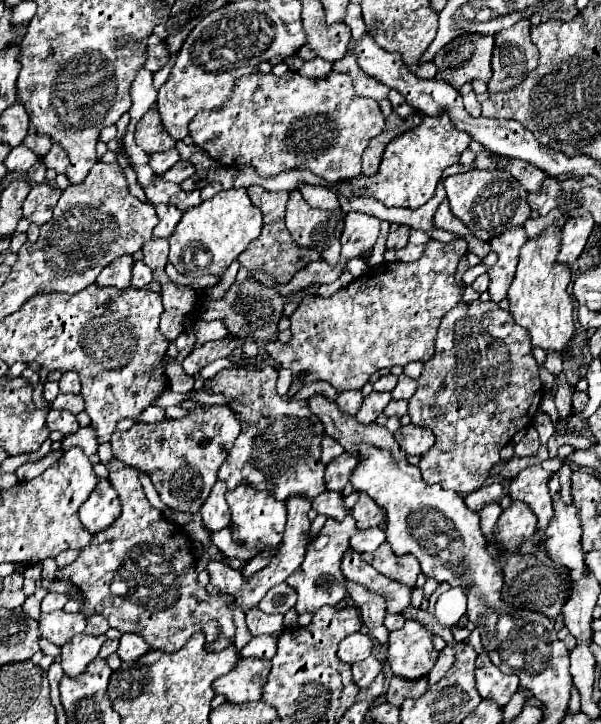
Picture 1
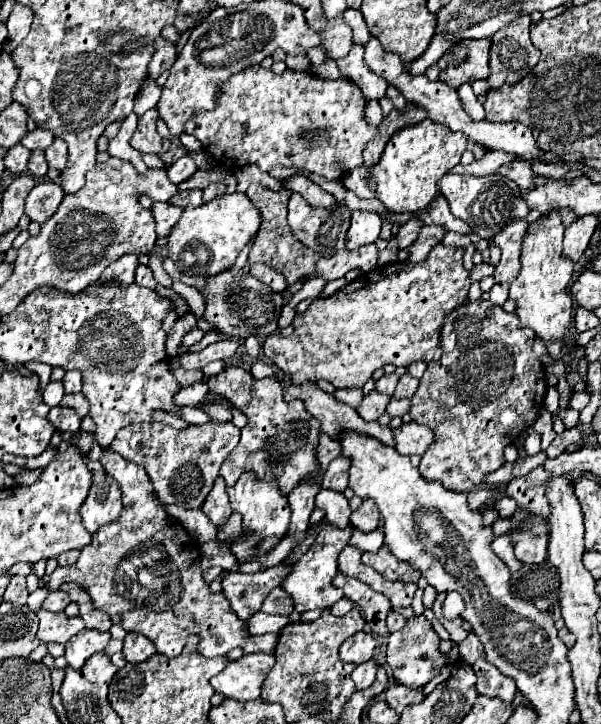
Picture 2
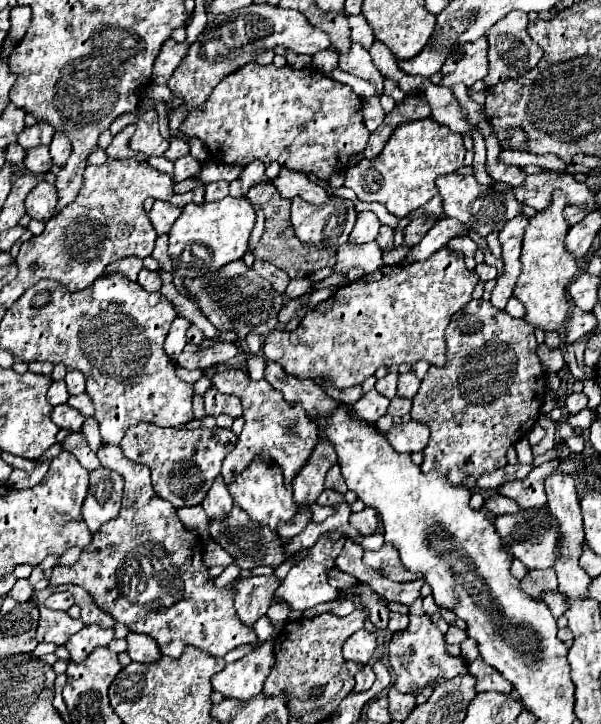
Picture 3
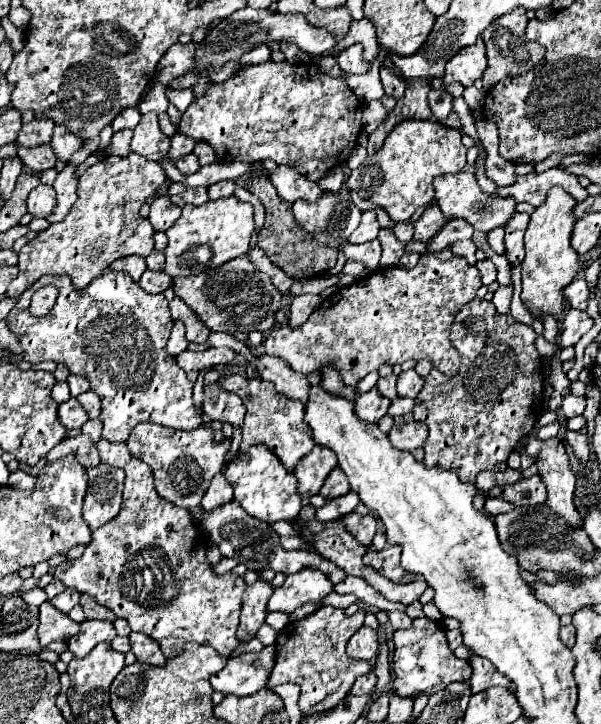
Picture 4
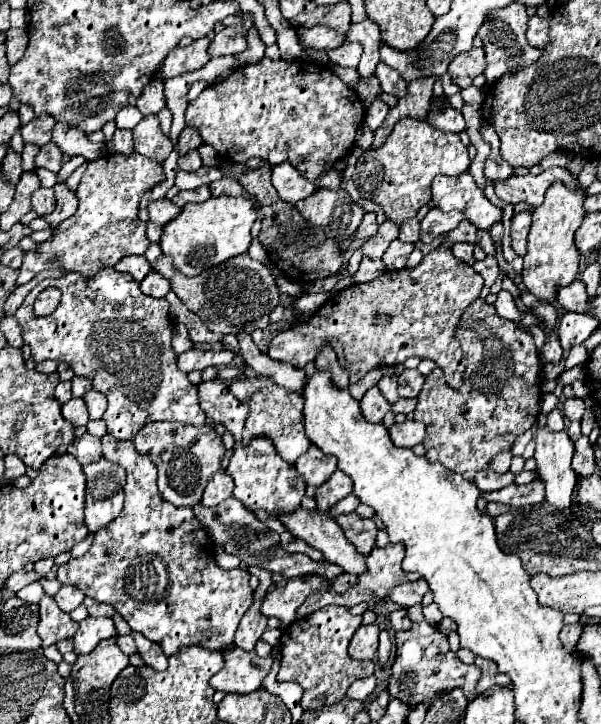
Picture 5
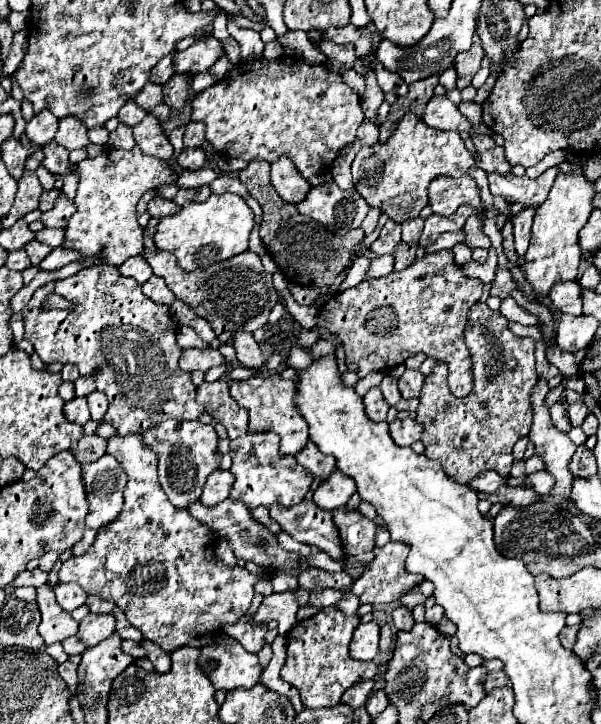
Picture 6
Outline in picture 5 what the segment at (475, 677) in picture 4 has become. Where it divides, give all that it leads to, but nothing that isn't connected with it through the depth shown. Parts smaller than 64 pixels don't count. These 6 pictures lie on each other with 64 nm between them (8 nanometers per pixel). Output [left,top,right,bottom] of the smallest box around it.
[476,658,510,692]

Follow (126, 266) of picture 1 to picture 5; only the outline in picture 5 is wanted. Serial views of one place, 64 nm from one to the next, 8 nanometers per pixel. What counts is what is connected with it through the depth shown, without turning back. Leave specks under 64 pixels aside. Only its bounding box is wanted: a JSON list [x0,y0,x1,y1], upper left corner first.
[114,256,152,282]

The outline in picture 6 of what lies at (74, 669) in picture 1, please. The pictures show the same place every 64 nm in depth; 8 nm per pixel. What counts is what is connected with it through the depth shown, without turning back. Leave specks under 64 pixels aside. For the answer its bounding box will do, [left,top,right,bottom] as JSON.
[78,614,116,646]

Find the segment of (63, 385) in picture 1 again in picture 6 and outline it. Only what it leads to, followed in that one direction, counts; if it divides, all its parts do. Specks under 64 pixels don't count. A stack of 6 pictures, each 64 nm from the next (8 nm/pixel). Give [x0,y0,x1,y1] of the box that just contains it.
[76,376,96,396]

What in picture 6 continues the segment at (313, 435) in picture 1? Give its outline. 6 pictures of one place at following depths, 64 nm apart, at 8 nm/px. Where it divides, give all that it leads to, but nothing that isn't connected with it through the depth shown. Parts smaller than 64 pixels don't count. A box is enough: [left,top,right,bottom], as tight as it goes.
[230,372,308,456]

